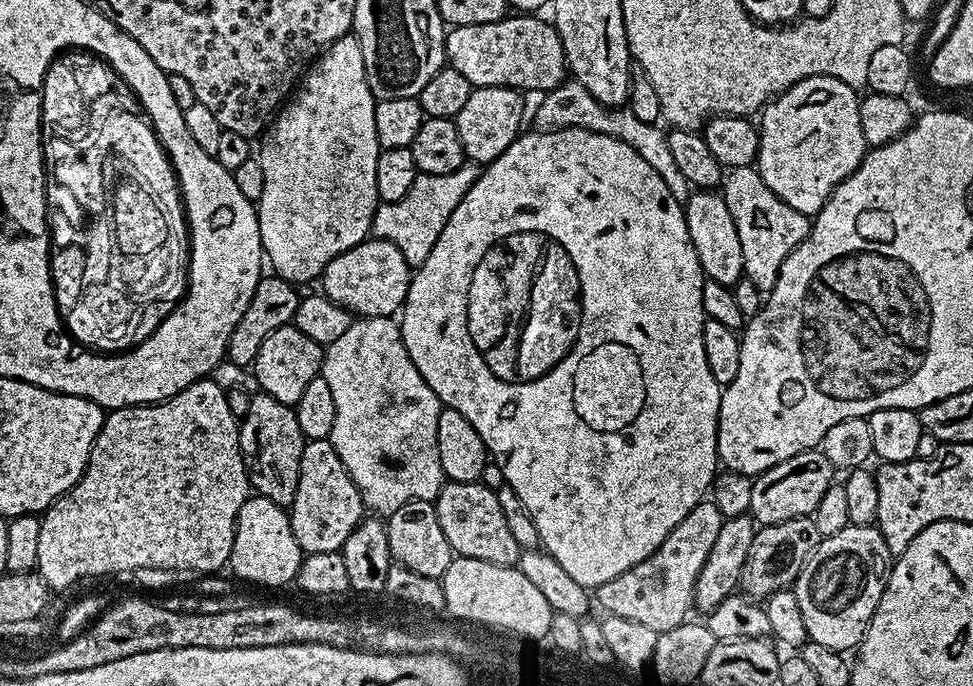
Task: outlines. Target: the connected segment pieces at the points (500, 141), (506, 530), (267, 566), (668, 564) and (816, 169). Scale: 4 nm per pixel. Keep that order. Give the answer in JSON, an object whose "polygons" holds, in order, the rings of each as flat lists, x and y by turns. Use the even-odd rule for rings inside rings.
{"polygons":[[[473,87,470,98,466,98,466,106,462,106,462,110,458,110,454,117,458,126,458,138,462,138,465,161,487,166,498,158,498,154,502,154,502,150,506,150,506,146,510,146,510,142,521,135,525,127,523,99,525,97,514,88]],[[479,482,445,483,434,501,438,526,442,526,442,534,446,534,457,557,481,559,482,562,500,567,516,566,519,565,522,550,518,542,514,542,514,534,510,534,510,525,502,515,502,505,498,503,496,494,497,489,488,488]],[[249,495,242,510,238,510,234,546,227,562,233,574,260,588,280,588,299,577,300,564,305,555,298,546,298,538,294,538,292,517,285,505,270,502,270,498,265,496]],[[711,499,701,500,694,510,690,510,690,514,686,514,686,518,682,518,682,522,678,522,678,526,674,526,674,530,670,530,666,542,662,542,662,546,658,546,650,558,618,574,618,578,610,578,610,582,599,584,594,589,595,603,597,600,609,616,640,622,642,626,650,626,650,630,657,634,674,630,674,626,689,619,688,604,690,608,692,589,696,587,706,554,710,554,724,521,724,516]],[[811,76,764,105,758,116,758,154,754,165,762,182,804,216,815,217,843,180,863,162,866,145,857,89,838,78]]]}

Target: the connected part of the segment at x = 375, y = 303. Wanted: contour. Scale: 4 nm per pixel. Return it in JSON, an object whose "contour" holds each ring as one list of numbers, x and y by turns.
{"contour":[[369,238,330,261,318,277,318,284,324,287,321,288,323,295,328,296,330,302,342,306,353,317,395,317,404,307,412,273,406,258,402,258,402,252,392,242]]}

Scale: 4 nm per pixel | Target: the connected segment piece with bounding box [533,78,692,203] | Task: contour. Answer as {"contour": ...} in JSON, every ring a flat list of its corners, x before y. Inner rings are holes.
{"contour":[[568,78,554,90,545,93,539,100,540,104,534,112,533,127,537,131,552,131,555,128,580,128,594,130,595,133,606,133,607,136,617,137,638,151,643,159,662,177,665,188,678,202,684,203,692,191,671,157,667,133,659,125,639,121,634,113,626,106,612,109,602,105,586,90,581,83]]}

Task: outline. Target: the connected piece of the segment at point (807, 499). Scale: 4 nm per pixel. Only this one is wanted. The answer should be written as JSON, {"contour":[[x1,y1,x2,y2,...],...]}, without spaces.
{"contour":[[823,450,794,454,794,458,786,458,786,462,778,462,778,466,770,466,770,470,753,479,749,513,760,526,781,524,803,516,811,517,816,511,818,502,822,502,822,494,826,494,826,490,834,483,832,475,834,475,832,463,830,458,826,458]]}

